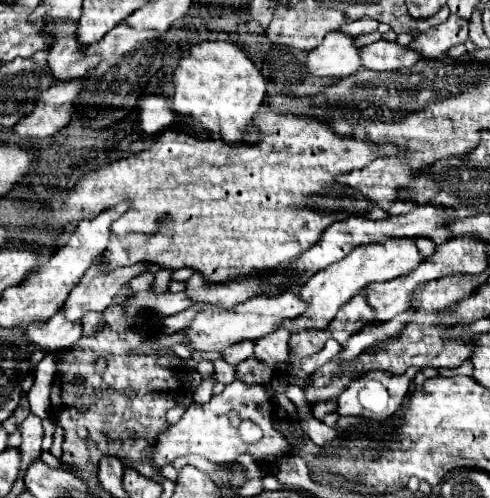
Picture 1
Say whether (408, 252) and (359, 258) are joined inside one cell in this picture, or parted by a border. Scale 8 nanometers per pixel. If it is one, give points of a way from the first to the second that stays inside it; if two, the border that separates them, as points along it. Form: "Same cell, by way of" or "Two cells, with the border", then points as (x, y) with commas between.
Same cell, by way of (383, 257)

